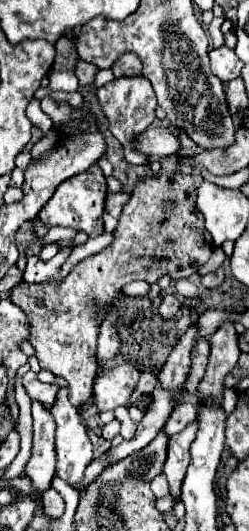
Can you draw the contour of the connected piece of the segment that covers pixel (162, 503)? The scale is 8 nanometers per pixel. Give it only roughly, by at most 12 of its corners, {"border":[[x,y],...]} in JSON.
{"border":[[194,423],[170,437],[164,475],[170,495],[156,499],[160,513],[180,499],[190,461]]}

